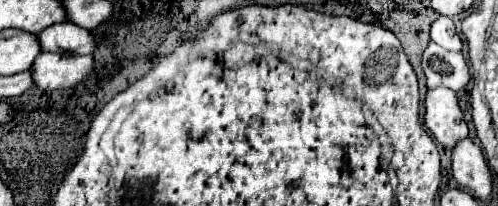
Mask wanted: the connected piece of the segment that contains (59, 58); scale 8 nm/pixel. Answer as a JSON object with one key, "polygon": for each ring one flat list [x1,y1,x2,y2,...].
{"polygon":[[41,52,35,58,33,68,29,70,33,74,35,86,43,92,57,88,73,88,89,76,89,72,93,70,93,58,77,54]]}

